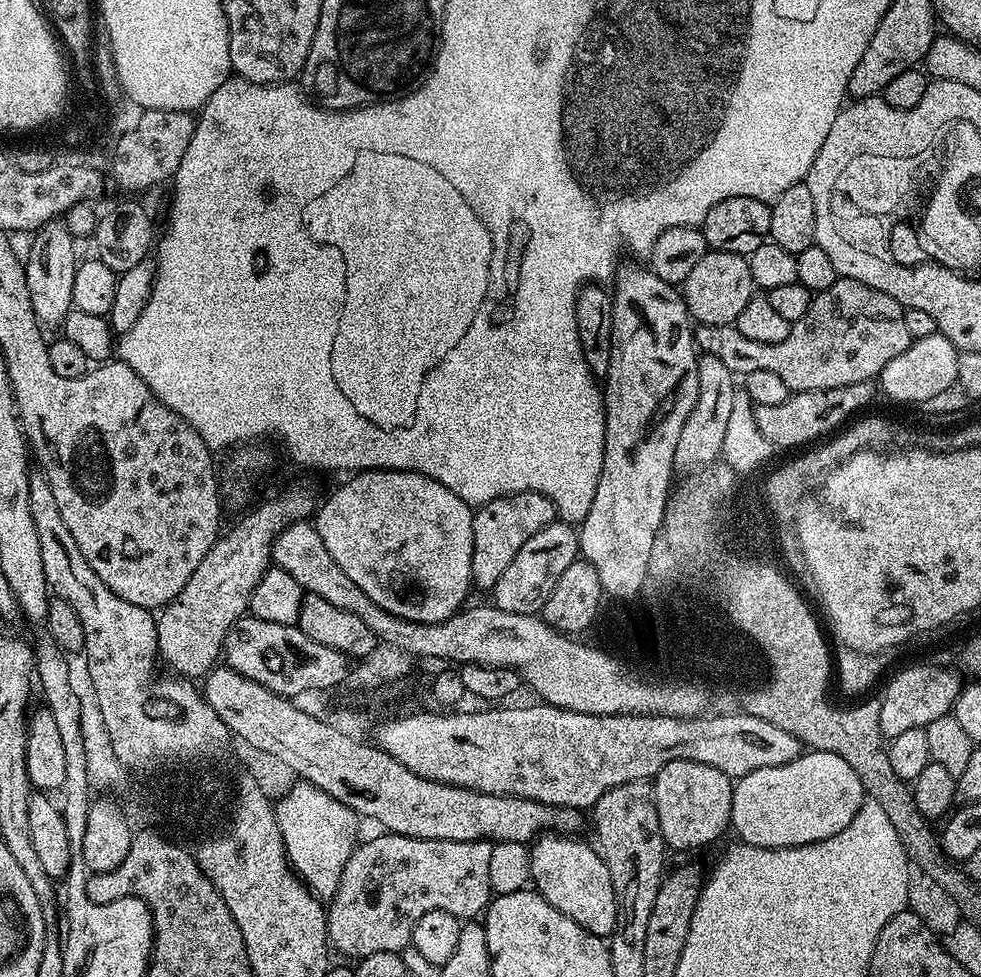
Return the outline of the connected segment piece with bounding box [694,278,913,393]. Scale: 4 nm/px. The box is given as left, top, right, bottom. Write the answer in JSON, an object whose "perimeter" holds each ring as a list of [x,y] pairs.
{"perimeter":[[[837,278],[834,286],[815,293],[812,297],[810,310],[794,322],[782,338],[782,342],[754,342],[754,338],[746,338],[737,330],[735,324],[702,324],[695,329],[694,339],[697,349],[705,356],[718,358],[726,370],[737,377],[743,378],[754,370],[770,370],[786,382],[789,393],[805,392],[806,390],[834,390],[834,386],[854,386],[854,382],[872,382],[880,375],[880,371],[912,345],[912,335],[906,326],[905,308],[890,294],[882,294],[882,290],[874,290],[874,286],[866,286],[866,282]]]}

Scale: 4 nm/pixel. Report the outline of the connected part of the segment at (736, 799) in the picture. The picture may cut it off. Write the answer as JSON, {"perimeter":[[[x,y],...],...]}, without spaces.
{"perimeter":[[[808,750],[782,766],[766,766],[739,777],[732,785],[730,828],[733,833],[736,831],[740,835],[739,839],[743,843],[759,848],[806,846],[822,842],[838,834],[838,830],[846,830],[854,814],[858,814],[858,810],[864,805],[865,799],[866,793],[862,782],[858,782],[858,774],[850,770],[850,765],[843,758],[838,758],[838,754]]]}

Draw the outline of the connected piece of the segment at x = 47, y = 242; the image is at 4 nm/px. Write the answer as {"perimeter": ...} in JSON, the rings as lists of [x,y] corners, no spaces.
{"perimeter":[[[60,218],[46,222],[41,228],[36,229],[31,240],[28,260],[26,256],[23,261],[26,290],[30,290],[30,306],[34,306],[34,314],[40,320],[41,325],[63,325],[66,314],[72,309],[74,298],[74,274],[78,263],[77,241],[67,228],[65,221]]]}

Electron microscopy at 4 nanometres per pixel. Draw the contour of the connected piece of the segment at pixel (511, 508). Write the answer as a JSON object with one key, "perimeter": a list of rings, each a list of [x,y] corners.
{"perimeter":[[[511,492],[490,502],[479,505],[472,517],[474,526],[474,554],[472,555],[472,578],[478,589],[491,590],[498,578],[506,571],[506,566],[514,562],[514,554],[546,526],[557,523],[558,504],[549,496],[537,492]]]}

